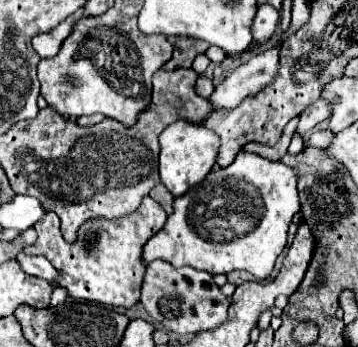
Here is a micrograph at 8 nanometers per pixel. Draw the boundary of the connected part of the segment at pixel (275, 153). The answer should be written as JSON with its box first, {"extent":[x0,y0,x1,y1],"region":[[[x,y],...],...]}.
{"extent":[244,117,298,161],"region":[[[294,117],[292,121],[288,121],[288,125],[284,127],[282,135],[280,135],[280,141],[272,147],[266,147],[266,145],[260,145],[260,143],[248,143],[244,149],[250,151],[250,153],[258,153],[262,155],[264,159],[272,159],[272,161],[280,161],[282,155],[288,151],[288,145],[290,145],[290,139],[292,139],[292,133],[296,131],[296,125],[298,125],[298,117]]]}

